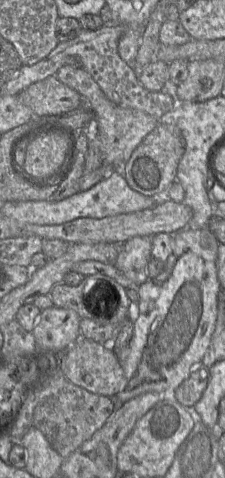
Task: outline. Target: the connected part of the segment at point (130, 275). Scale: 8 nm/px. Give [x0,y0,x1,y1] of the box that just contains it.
[114,236,152,286]

